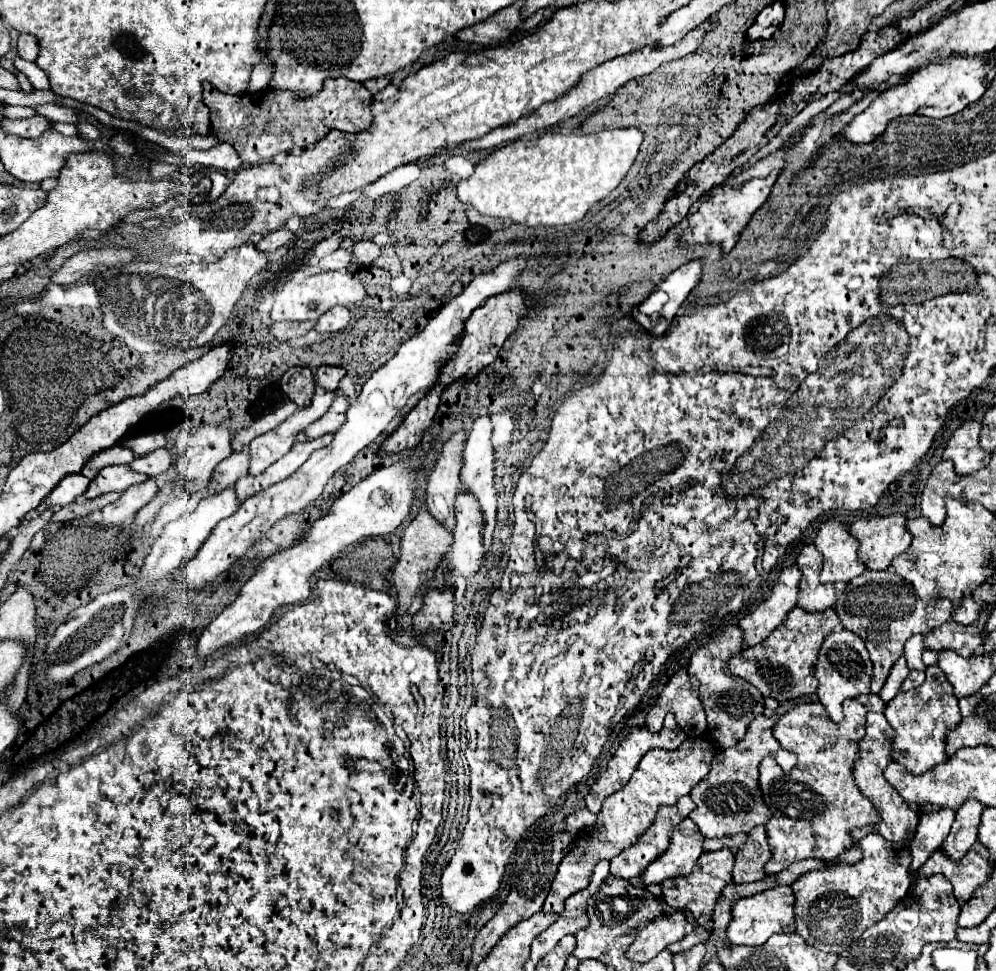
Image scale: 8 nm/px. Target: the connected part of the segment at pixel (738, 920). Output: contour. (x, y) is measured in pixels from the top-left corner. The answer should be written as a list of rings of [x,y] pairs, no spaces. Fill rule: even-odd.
[[[782,886],[764,890],[760,894],[740,898],[732,906],[732,924],[726,930],[732,944],[744,944],[744,946],[760,946],[764,944],[772,934],[778,932],[794,932],[794,896],[782,894]]]

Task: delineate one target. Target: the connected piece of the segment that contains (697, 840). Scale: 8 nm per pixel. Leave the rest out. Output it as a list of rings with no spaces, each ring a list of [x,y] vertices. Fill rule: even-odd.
[[[684,818],[680,822],[680,826],[676,828],[674,836],[672,836],[672,844],[668,848],[668,852],[664,852],[664,856],[660,856],[660,860],[654,860],[652,866],[648,866],[648,872],[644,872],[644,876],[640,878],[646,886],[650,884],[662,884],[668,878],[678,878],[678,876],[688,876],[694,868],[694,862],[704,854],[704,836],[700,834],[700,830],[696,828],[696,824],[690,818]]]

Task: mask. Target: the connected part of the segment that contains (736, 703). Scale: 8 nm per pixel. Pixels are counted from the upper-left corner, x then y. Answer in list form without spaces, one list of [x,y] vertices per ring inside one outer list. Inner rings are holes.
[[[728,626],[718,638],[714,638],[710,644],[696,650],[688,664],[688,674],[696,676],[700,682],[700,698],[708,716],[708,740],[714,742],[720,750],[736,746],[750,722],[764,712],[764,696],[758,688],[748,684],[746,680],[734,676],[728,668],[728,660],[738,656],[742,650],[742,632],[738,626]]]

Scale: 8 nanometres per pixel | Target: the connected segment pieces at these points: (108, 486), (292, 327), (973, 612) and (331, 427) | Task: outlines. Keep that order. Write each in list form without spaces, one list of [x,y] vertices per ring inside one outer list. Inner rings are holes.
[[[108,466],[100,470],[100,476],[90,482],[84,498],[98,498],[106,492],[126,492],[130,486],[144,482],[148,476],[140,472],[132,472],[128,466]]]
[[[306,320],[306,322],[274,322],[270,326],[270,334],[276,336],[278,340],[292,340],[298,336],[304,336],[308,330],[314,328],[314,320]]]
[[[966,596],[966,600],[962,600],[958,612],[952,614],[952,620],[954,622],[962,622],[962,624],[970,624],[972,620],[976,620],[978,612],[980,612],[980,606],[974,604],[974,600],[970,596]]]
[[[336,396],[336,400],[332,402],[332,406],[328,408],[328,412],[320,420],[316,420],[314,424],[310,424],[308,430],[300,432],[296,436],[296,440],[298,442],[306,442],[306,440],[320,438],[320,436],[324,436],[328,432],[336,432],[344,424],[346,410],[348,410],[348,400],[344,396]]]

